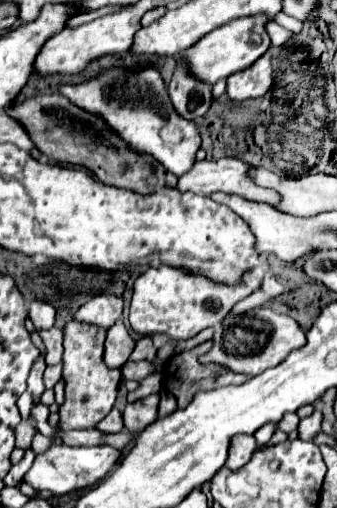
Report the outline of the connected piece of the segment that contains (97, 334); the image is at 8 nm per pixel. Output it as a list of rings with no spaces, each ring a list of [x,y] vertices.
[[[70,321],[64,327],[64,369],[62,377],[66,381],[66,397],[60,407],[58,431],[72,429],[94,429],[112,409],[118,387],[120,387],[120,369],[108,369],[104,365],[104,339],[106,331],[100,327],[90,327],[86,323]]]

